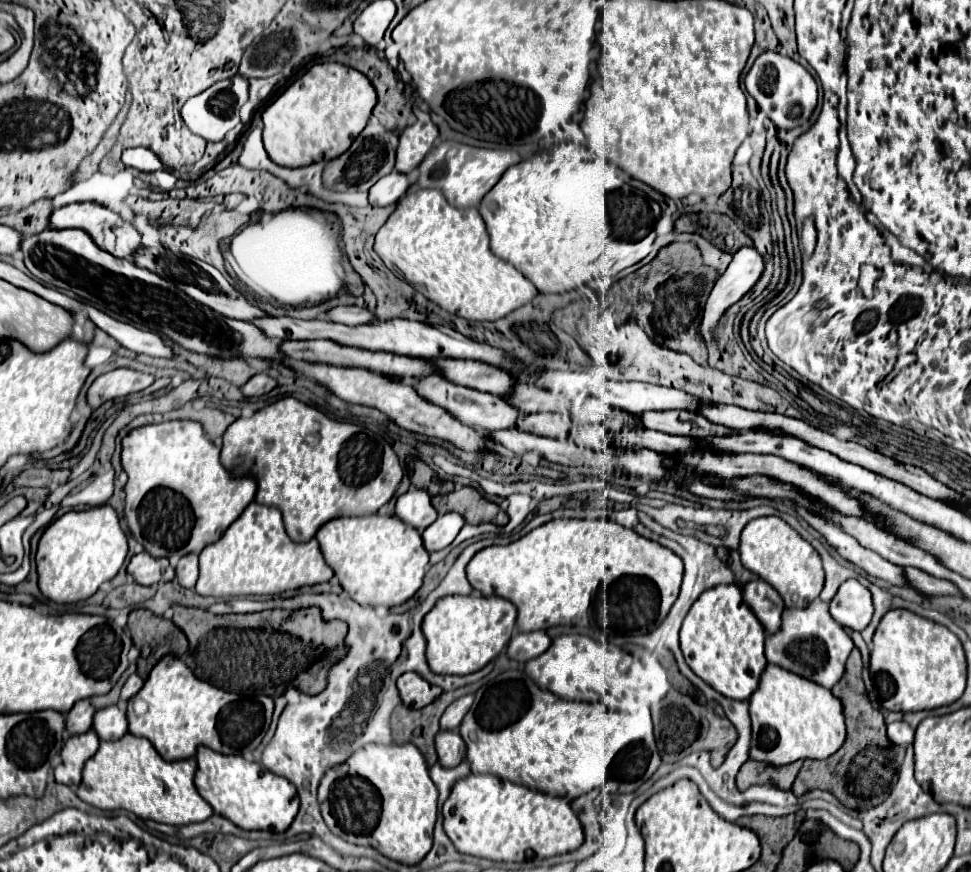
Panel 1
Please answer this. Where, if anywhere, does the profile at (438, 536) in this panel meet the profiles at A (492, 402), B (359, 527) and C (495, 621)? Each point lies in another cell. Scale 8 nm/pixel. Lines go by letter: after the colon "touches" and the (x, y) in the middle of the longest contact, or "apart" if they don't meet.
A: apart
B: touches (423, 543)
C: apart

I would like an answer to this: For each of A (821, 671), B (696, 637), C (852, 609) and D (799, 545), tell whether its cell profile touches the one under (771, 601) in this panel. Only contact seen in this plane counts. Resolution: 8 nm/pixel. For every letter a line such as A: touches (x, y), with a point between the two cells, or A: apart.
A: touches (780, 625)
B: touches (752, 610)
C: apart
D: touches (775, 589)

